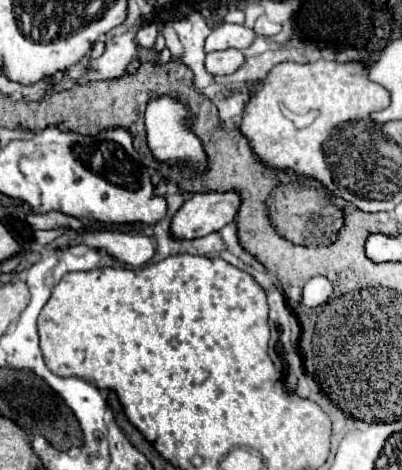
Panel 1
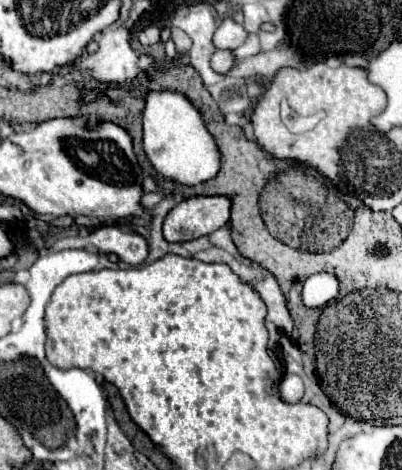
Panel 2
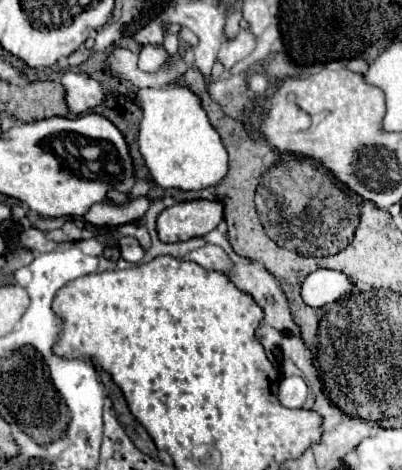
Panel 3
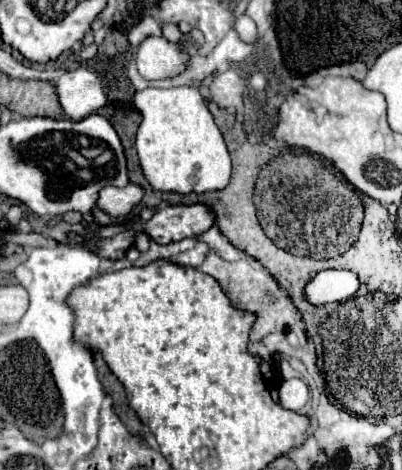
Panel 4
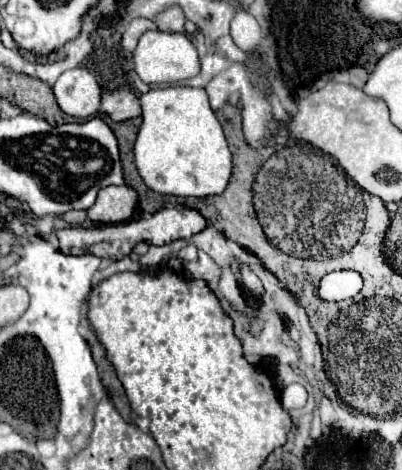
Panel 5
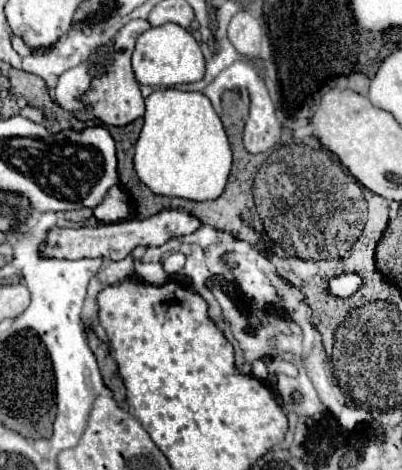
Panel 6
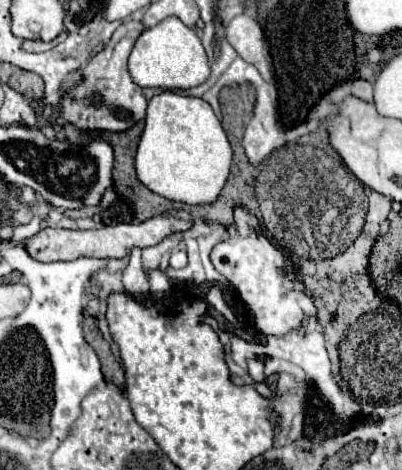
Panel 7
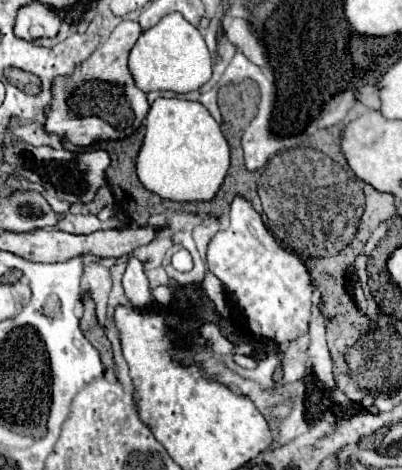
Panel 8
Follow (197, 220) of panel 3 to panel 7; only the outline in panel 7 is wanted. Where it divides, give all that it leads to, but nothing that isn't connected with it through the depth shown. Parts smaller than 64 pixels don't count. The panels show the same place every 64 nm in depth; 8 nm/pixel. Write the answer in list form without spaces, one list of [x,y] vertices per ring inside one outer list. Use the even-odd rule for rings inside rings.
[[[158,216],[152,220],[146,220],[142,224],[112,224],[104,228],[94,230],[62,230],[62,228],[42,228],[36,236],[26,238],[24,246],[28,254],[38,262],[56,262],[56,260],[76,260],[78,256],[88,258],[124,258],[130,254],[132,248],[142,246],[154,246],[164,236],[172,232],[184,232],[192,226],[188,220],[170,218],[170,216]]]

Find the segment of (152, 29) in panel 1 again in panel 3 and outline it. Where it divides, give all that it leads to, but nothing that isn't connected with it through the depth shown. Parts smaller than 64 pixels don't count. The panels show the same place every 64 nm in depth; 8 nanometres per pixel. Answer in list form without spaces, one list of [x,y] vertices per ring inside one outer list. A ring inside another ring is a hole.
[[[148,22],[142,30],[138,30],[136,34],[134,34],[134,40],[138,42],[138,44],[148,44],[148,42],[162,42],[162,32],[164,32],[164,28],[158,24],[158,22]]]

